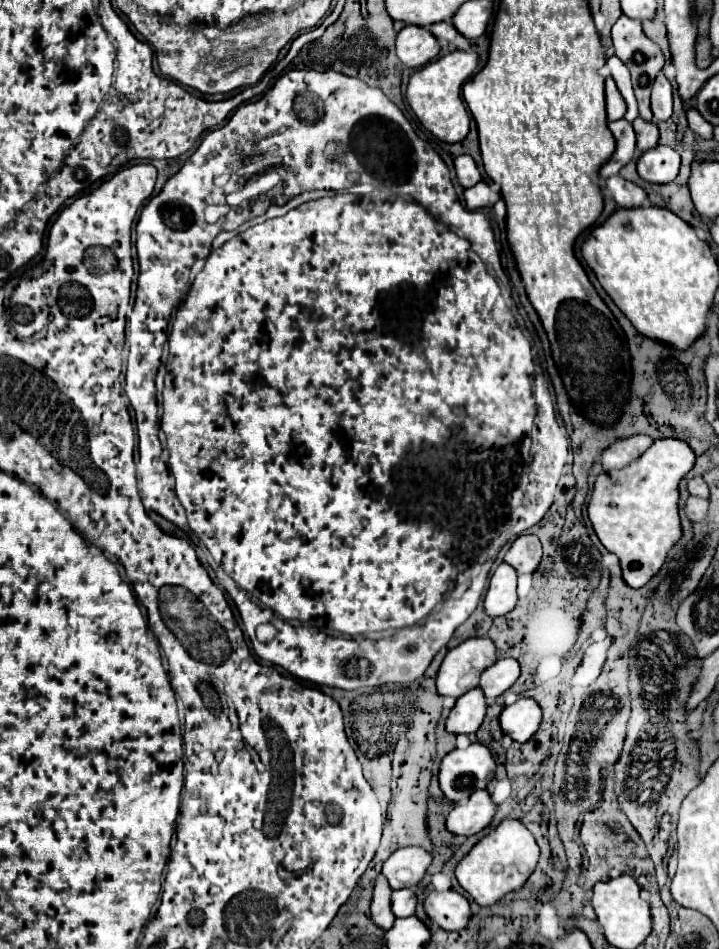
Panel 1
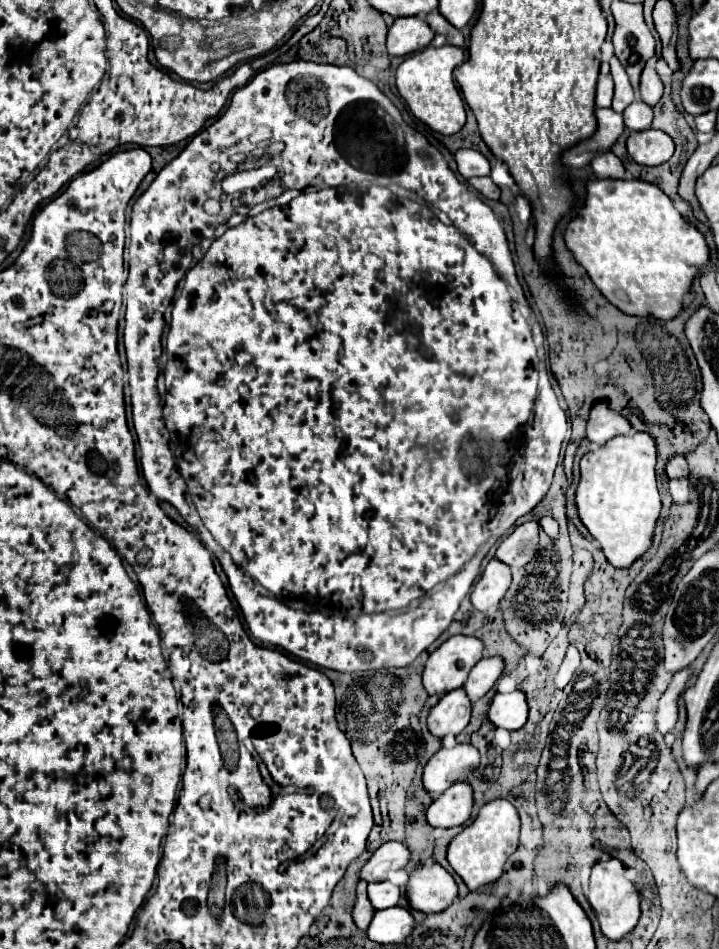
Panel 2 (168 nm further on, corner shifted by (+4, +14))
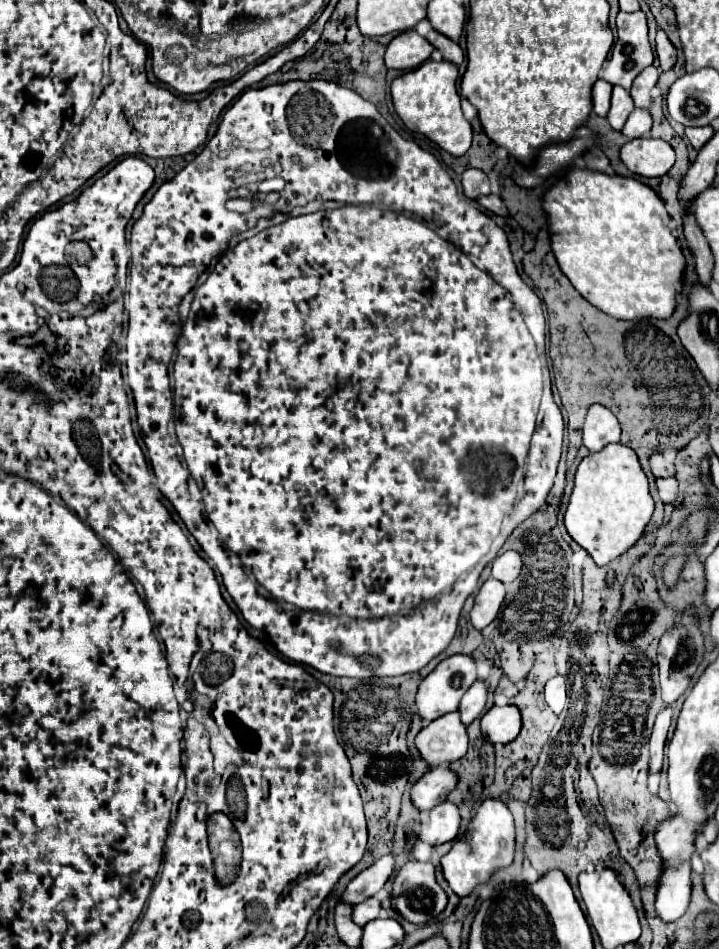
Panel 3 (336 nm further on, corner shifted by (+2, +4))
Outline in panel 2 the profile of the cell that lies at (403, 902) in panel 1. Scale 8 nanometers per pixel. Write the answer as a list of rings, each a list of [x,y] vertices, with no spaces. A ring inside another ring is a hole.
[[[384,880],[384,882],[376,882],[376,884],[368,884],[368,898],[372,900],[372,906],[376,910],[382,908],[392,908],[398,904],[400,900],[400,888],[394,886],[392,882]]]

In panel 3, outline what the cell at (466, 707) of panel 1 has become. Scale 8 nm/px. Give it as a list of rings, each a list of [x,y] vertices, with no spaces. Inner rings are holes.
[[[458,712],[444,714],[436,718],[434,722],[430,722],[426,728],[422,728],[416,736],[416,748],[420,752],[420,758],[426,760],[430,768],[440,766],[440,764],[452,764],[460,760],[468,750],[468,734],[466,734],[466,726],[460,722],[460,714]]]

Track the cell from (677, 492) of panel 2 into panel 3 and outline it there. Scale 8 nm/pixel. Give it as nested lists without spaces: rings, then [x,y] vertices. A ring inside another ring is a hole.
[[[662,478],[662,480],[656,480],[656,488],[658,488],[658,496],[664,504],[672,504],[676,500],[676,494],[678,494],[678,482],[676,478]]]

